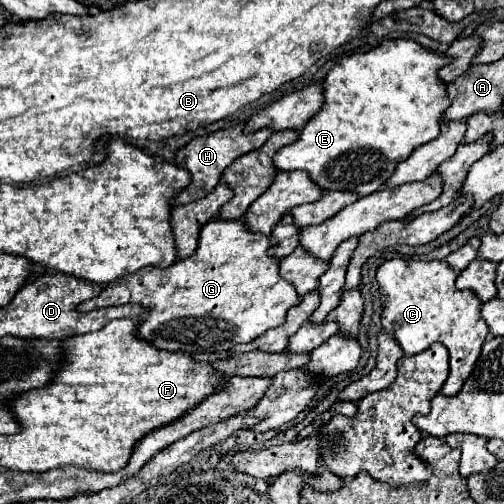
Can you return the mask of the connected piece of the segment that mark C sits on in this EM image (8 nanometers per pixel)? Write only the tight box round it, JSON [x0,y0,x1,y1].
[378,258,488,396]

